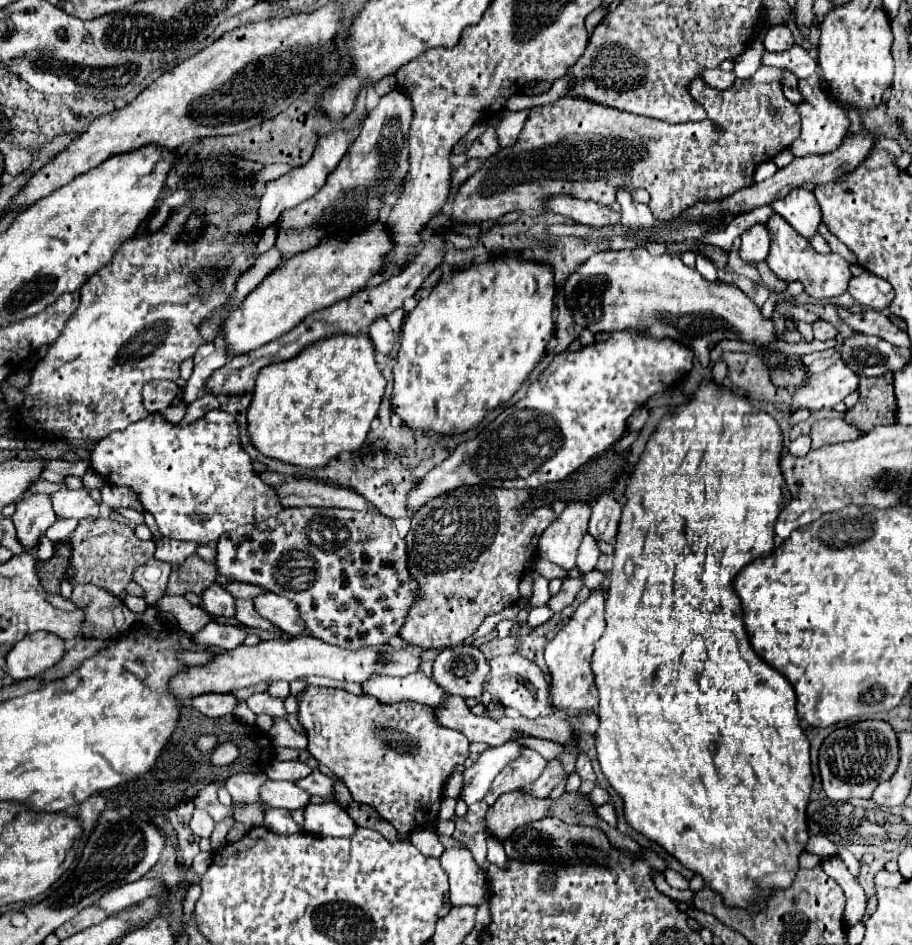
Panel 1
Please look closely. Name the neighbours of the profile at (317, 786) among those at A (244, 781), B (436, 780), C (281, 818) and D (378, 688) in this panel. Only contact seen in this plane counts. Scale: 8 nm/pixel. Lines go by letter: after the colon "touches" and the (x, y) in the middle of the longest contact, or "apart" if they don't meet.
A: apart
B: touches (327, 772)
C: apart
D: apart

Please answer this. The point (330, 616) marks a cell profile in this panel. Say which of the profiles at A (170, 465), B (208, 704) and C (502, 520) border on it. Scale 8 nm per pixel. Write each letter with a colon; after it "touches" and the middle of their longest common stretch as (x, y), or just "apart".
A: touches (248, 524)
B: apart
C: touches (414, 583)

